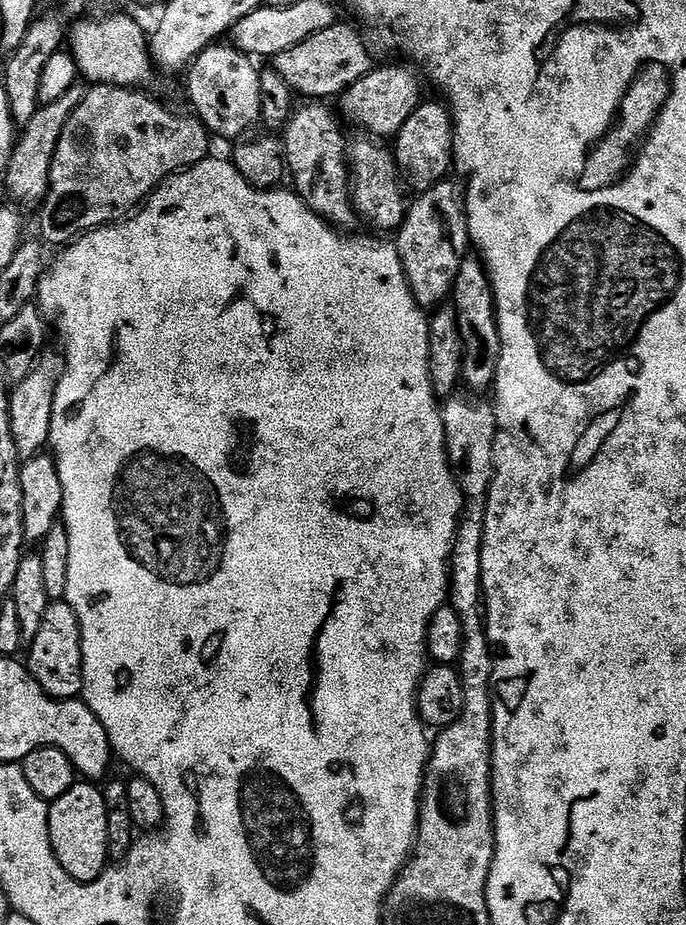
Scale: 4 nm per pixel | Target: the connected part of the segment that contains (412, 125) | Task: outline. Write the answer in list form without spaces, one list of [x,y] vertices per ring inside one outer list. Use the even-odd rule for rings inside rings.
[[[428,102],[419,104],[414,110],[414,114],[410,114],[410,118],[406,118],[406,126],[402,126],[394,137],[396,167],[403,183],[409,189],[412,187],[413,193],[416,194],[430,190],[435,184],[440,183],[449,175],[450,169],[453,167],[452,134],[454,125],[452,114],[443,103],[440,104],[428,104]]]

